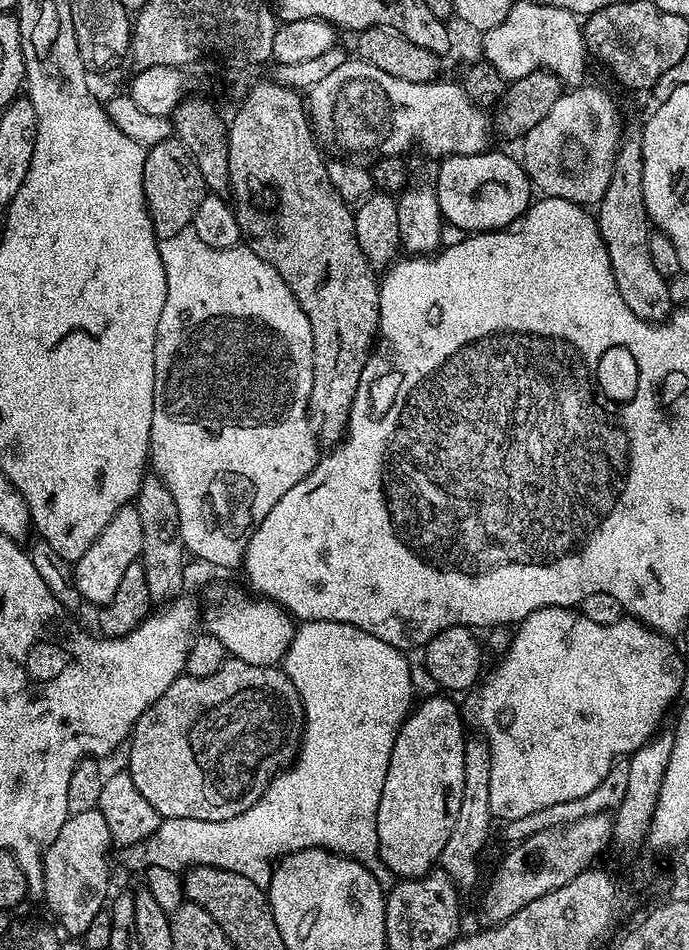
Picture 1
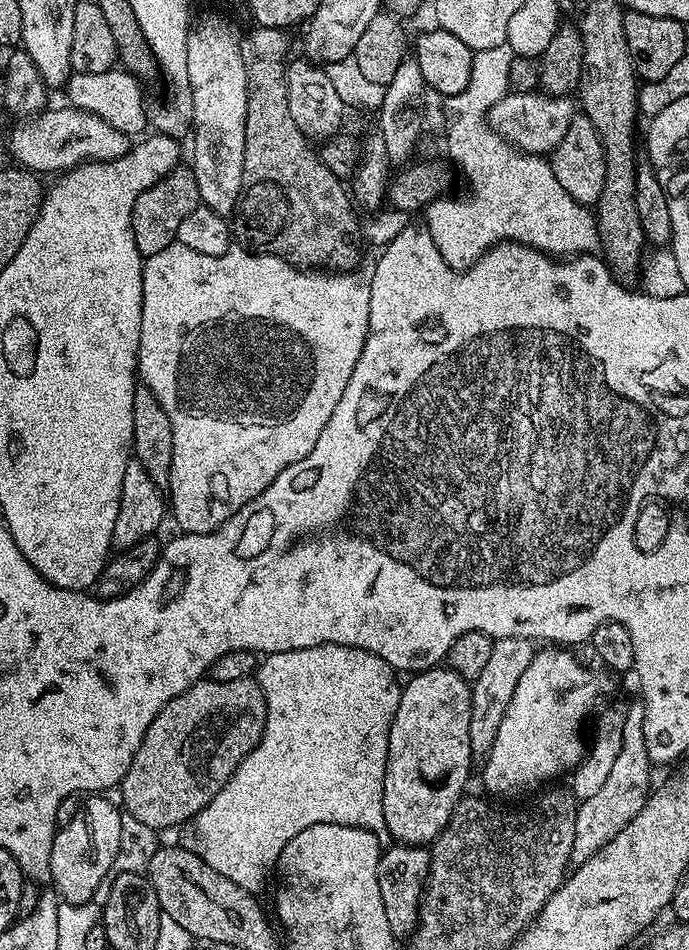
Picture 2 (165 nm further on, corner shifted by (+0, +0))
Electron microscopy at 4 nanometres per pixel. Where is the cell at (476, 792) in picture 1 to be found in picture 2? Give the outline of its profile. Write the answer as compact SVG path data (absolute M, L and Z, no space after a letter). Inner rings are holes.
M501 636L493 643L490 658L482 674L478 674L478 678L471 681L470 750L473 761L487 761L490 750L494 750L494 738L498 738L498 726L502 726L506 706L510 706L510 698L514 698L518 678L522 678L522 673L532 661L533 655L533 641L523 640L517 636Z

